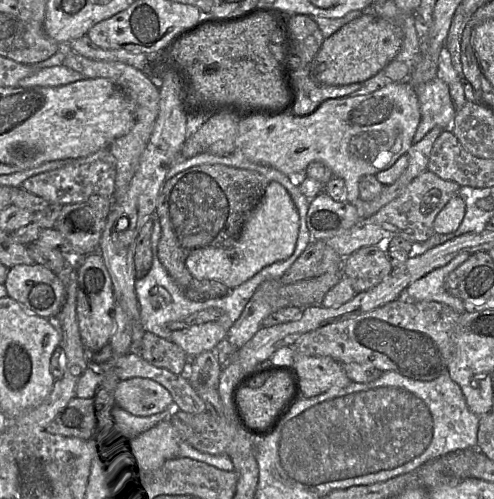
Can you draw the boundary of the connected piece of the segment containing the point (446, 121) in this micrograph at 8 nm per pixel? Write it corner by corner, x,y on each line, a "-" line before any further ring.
439,77
416,88
420,106
420,121
412,143
418,143
435,127
450,129
455,109
448,85

